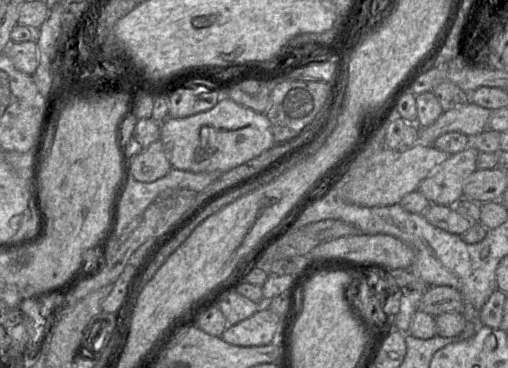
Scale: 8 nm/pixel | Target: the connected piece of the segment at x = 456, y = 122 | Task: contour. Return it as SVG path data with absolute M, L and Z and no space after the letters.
M471 101L455 106L444 111L430 126L420 128L419 142L433 145L439 136L448 132L461 132L468 137L475 137L487 129L490 112Z

